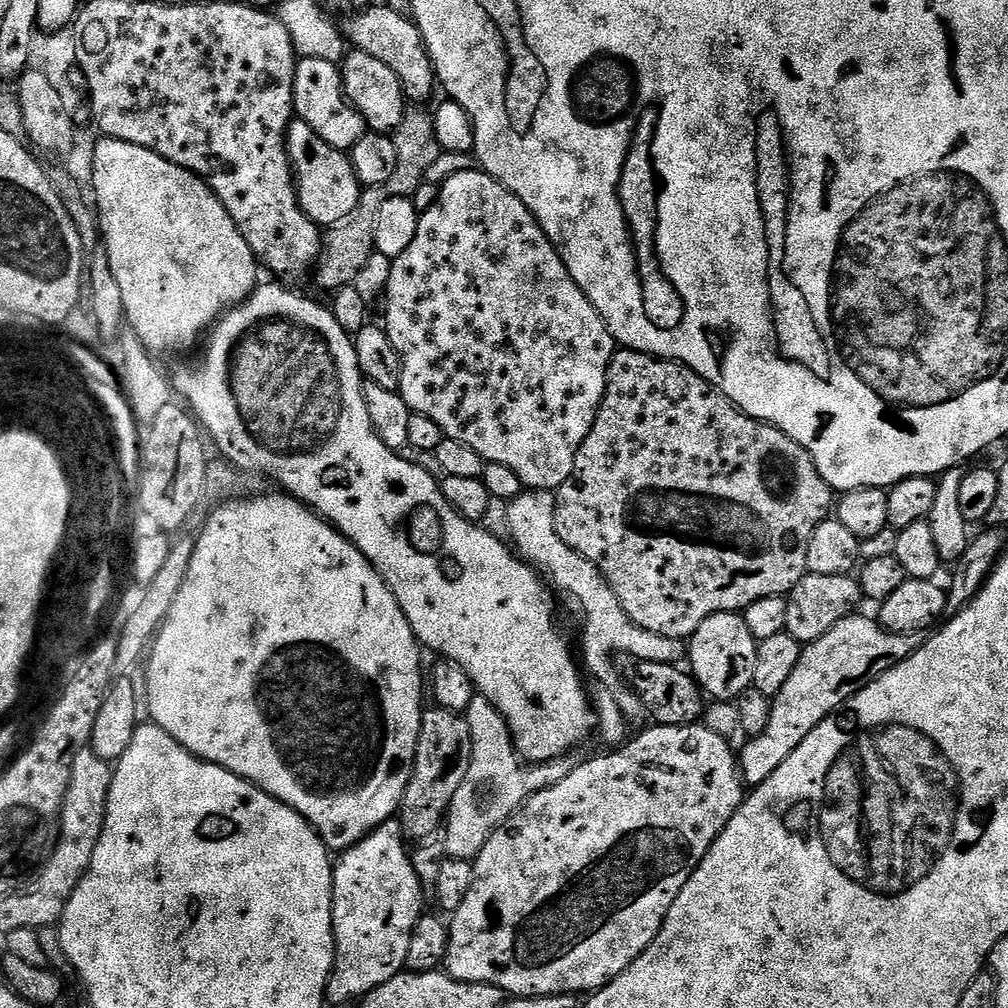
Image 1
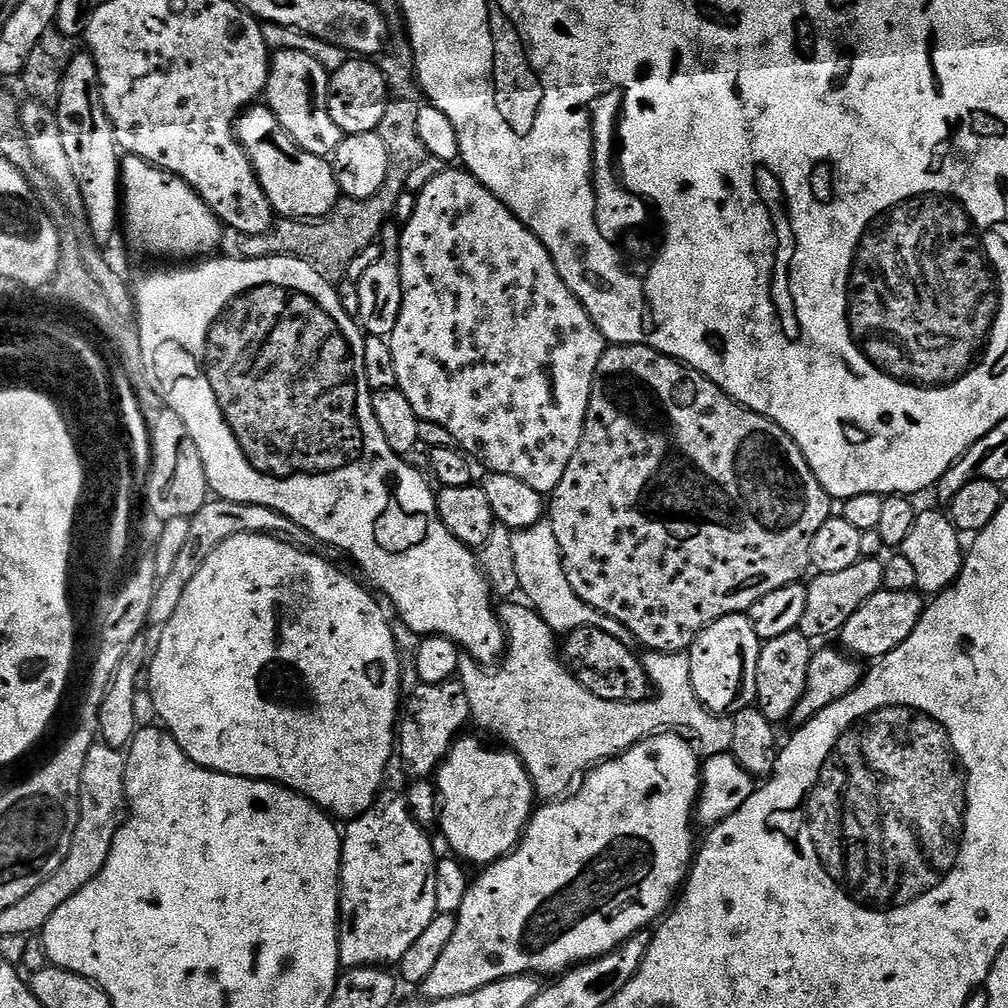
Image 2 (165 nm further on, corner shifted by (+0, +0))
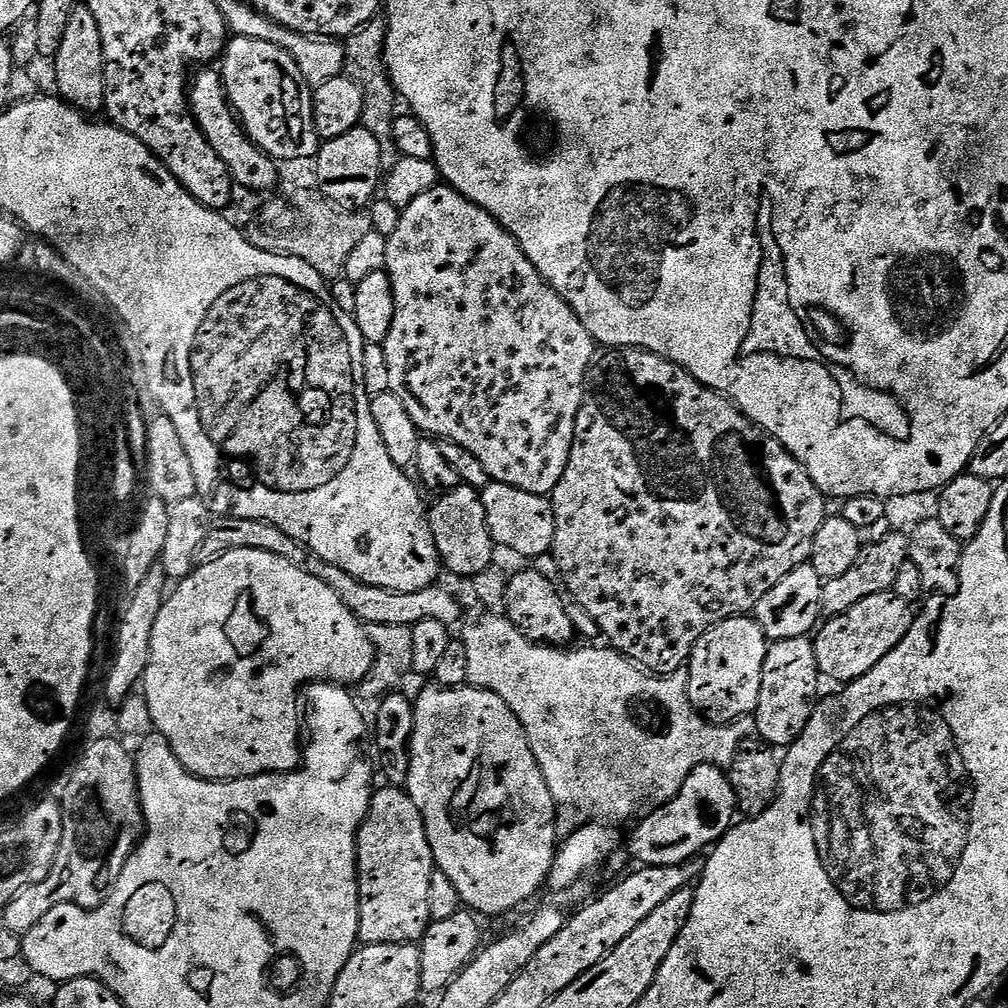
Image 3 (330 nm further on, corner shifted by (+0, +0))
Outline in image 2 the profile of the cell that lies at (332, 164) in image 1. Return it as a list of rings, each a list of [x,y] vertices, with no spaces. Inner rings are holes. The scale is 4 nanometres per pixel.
[[[257,102],[251,108],[245,108],[235,129],[236,139],[250,158],[256,177],[260,179],[262,190],[277,217],[314,221],[329,216],[336,209],[342,193],[331,163],[325,157],[302,150],[302,146],[298,146],[298,142],[286,134],[267,103]]]

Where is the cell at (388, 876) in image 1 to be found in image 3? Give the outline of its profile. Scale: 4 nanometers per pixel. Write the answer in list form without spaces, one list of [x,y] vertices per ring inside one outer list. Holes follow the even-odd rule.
[[[377,787],[356,839],[356,873],[360,891],[359,943],[414,944],[432,923],[430,878],[434,861],[418,806],[403,787]]]

